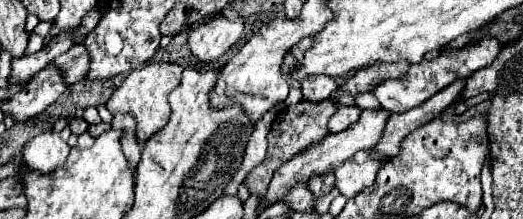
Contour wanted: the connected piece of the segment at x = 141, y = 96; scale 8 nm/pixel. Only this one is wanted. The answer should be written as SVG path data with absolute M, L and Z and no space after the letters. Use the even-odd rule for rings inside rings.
M149 62L145 64L141 70L133 70L123 84L113 92L111 100L107 102L107 108L111 114L117 112L131 112L137 118L137 140L147 140L151 134L155 134L159 128L163 128L163 124L167 124L169 120L169 104L167 104L167 96L171 90L175 90L179 86L183 74L183 66L175 64L175 62Z

